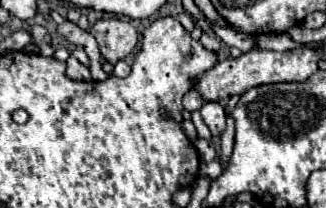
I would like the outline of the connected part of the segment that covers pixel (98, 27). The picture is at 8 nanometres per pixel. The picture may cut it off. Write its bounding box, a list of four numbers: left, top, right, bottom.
[91,18,137,64]

